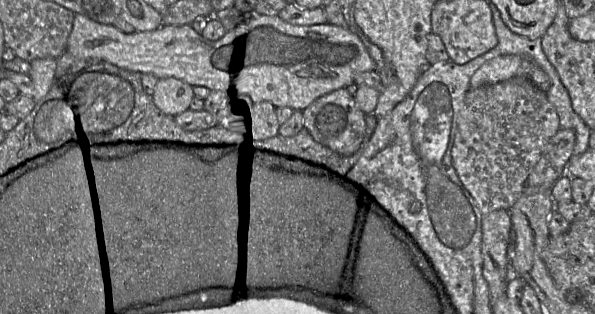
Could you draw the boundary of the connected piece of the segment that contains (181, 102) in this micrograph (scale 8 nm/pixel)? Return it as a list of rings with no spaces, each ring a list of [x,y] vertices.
[[[174,77],[161,78],[152,98],[164,114],[175,117],[189,109],[194,98],[193,86]]]

